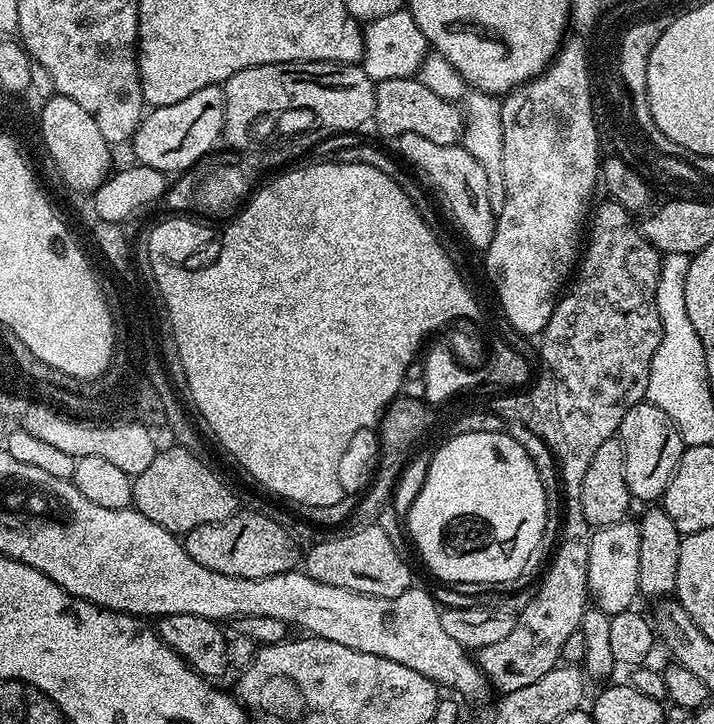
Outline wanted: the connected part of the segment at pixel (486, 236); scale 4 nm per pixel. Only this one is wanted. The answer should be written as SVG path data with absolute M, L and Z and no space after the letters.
M402 134L395 137L394 144L400 151L401 161L409 160L417 173L425 172L428 175L428 180L436 187L449 218L464 235L465 242L472 248L487 250L490 242L494 242L498 214L490 206L490 186L486 183L486 174L474 154L467 152L463 143L438 146L438 142L429 142L427 138L422 138L422 134Z

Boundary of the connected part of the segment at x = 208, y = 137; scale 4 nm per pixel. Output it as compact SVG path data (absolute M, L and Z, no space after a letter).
M206 86L182 102L152 108L141 119L130 141L135 163L145 164L165 174L181 174L194 169L222 137L224 121L224 90L220 86Z

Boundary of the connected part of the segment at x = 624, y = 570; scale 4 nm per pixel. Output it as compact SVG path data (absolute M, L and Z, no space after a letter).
M625 518L605 528L595 529L590 538L590 564L586 566L588 575L588 595L595 607L609 616L627 612L638 600L638 540L640 526L635 519Z

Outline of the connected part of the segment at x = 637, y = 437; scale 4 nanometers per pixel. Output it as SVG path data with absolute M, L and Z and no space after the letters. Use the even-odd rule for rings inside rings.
M641 402L626 410L618 439L624 447L624 477L630 494L637 501L659 501L686 447L678 434L678 426L674 426L674 422L670 422L670 414L658 410L658 406Z

